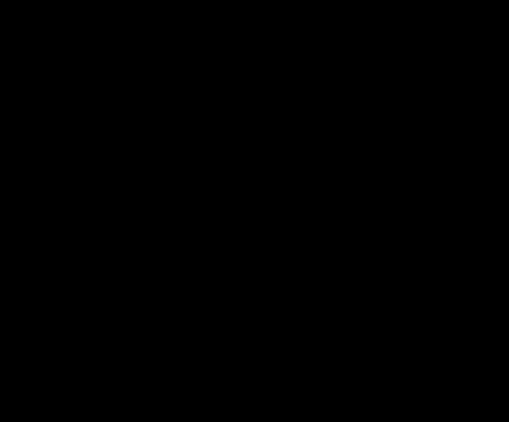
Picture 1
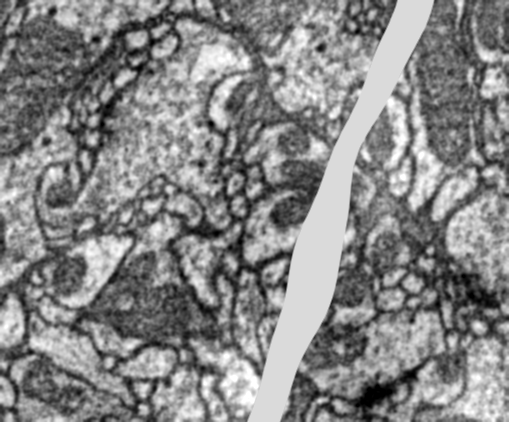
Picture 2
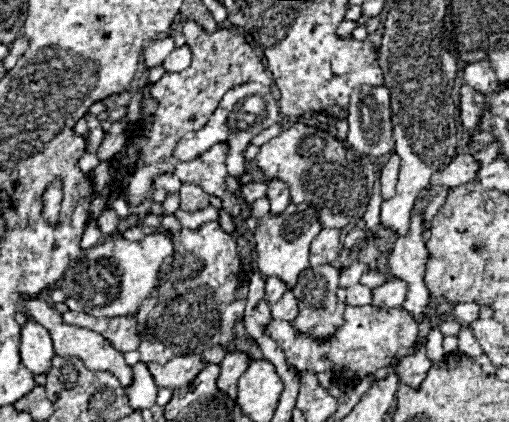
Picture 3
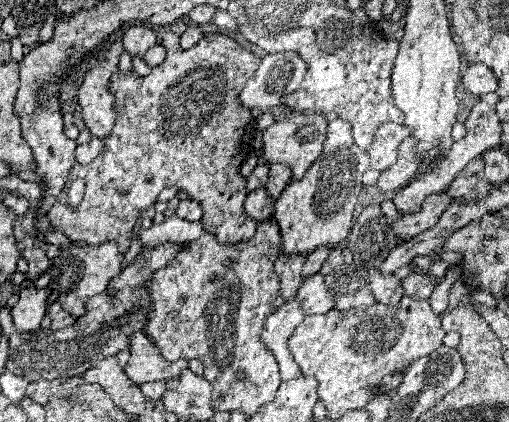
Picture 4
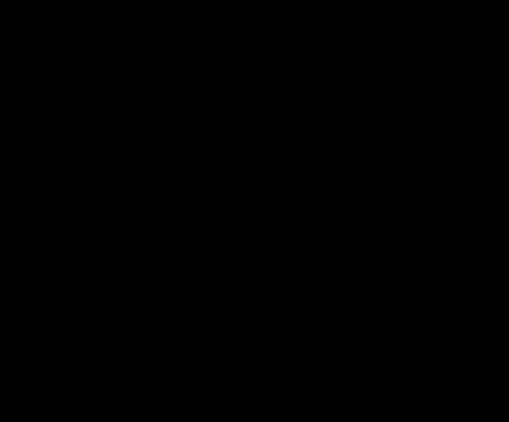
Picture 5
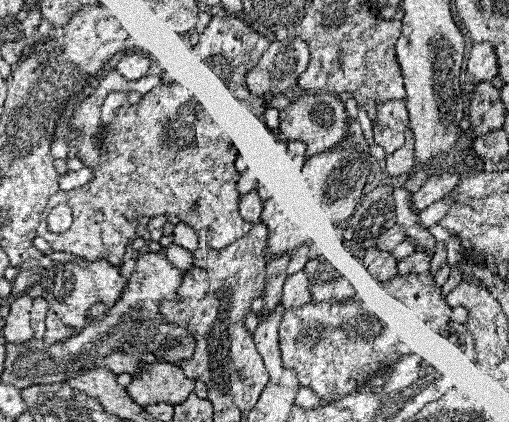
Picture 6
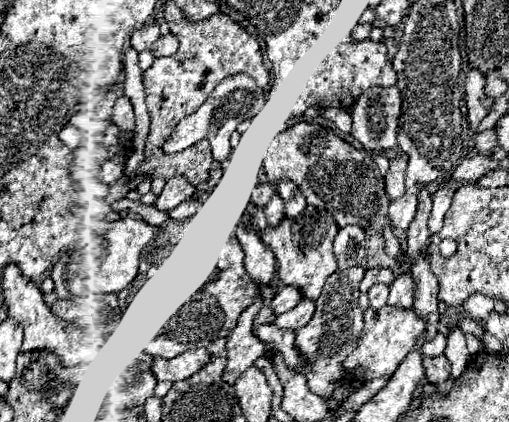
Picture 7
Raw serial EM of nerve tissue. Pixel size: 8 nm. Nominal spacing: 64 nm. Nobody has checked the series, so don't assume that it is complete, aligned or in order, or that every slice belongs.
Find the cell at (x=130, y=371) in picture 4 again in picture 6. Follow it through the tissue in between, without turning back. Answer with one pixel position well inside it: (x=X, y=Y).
(x=161, y=381)

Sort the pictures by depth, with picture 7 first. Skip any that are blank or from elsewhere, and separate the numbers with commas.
7, 3, 2, 6, 4

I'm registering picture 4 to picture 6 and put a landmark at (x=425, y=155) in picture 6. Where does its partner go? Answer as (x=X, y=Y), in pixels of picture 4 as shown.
(x=419, y=169)

